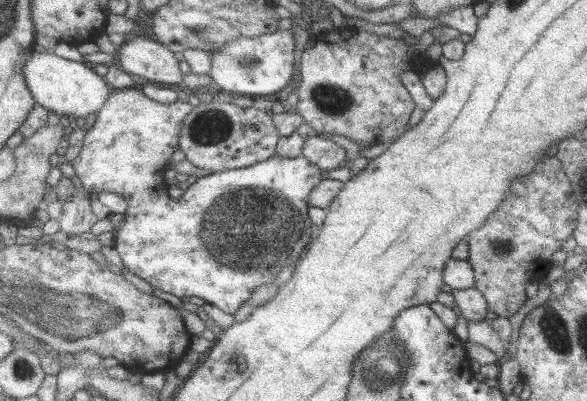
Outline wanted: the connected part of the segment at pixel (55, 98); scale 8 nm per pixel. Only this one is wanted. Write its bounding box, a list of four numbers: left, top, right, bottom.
[27,51,116,119]

